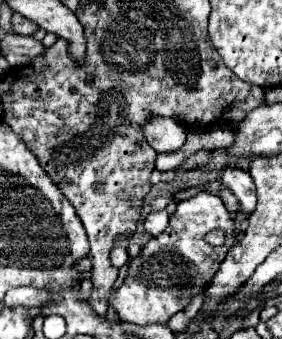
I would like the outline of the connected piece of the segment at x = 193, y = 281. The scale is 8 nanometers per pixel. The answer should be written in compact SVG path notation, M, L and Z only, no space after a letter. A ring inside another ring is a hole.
M202 191L192 199L180 201L176 213L170 215L168 229L142 247L142 253L130 261L124 283L108 293L108 307L112 307L124 323L166 323L174 313L186 309L200 287L210 283L228 249L236 243L232 237L234 221L228 217L220 197ZM214 229L226 233L226 241L220 247L204 241L204 235Z

